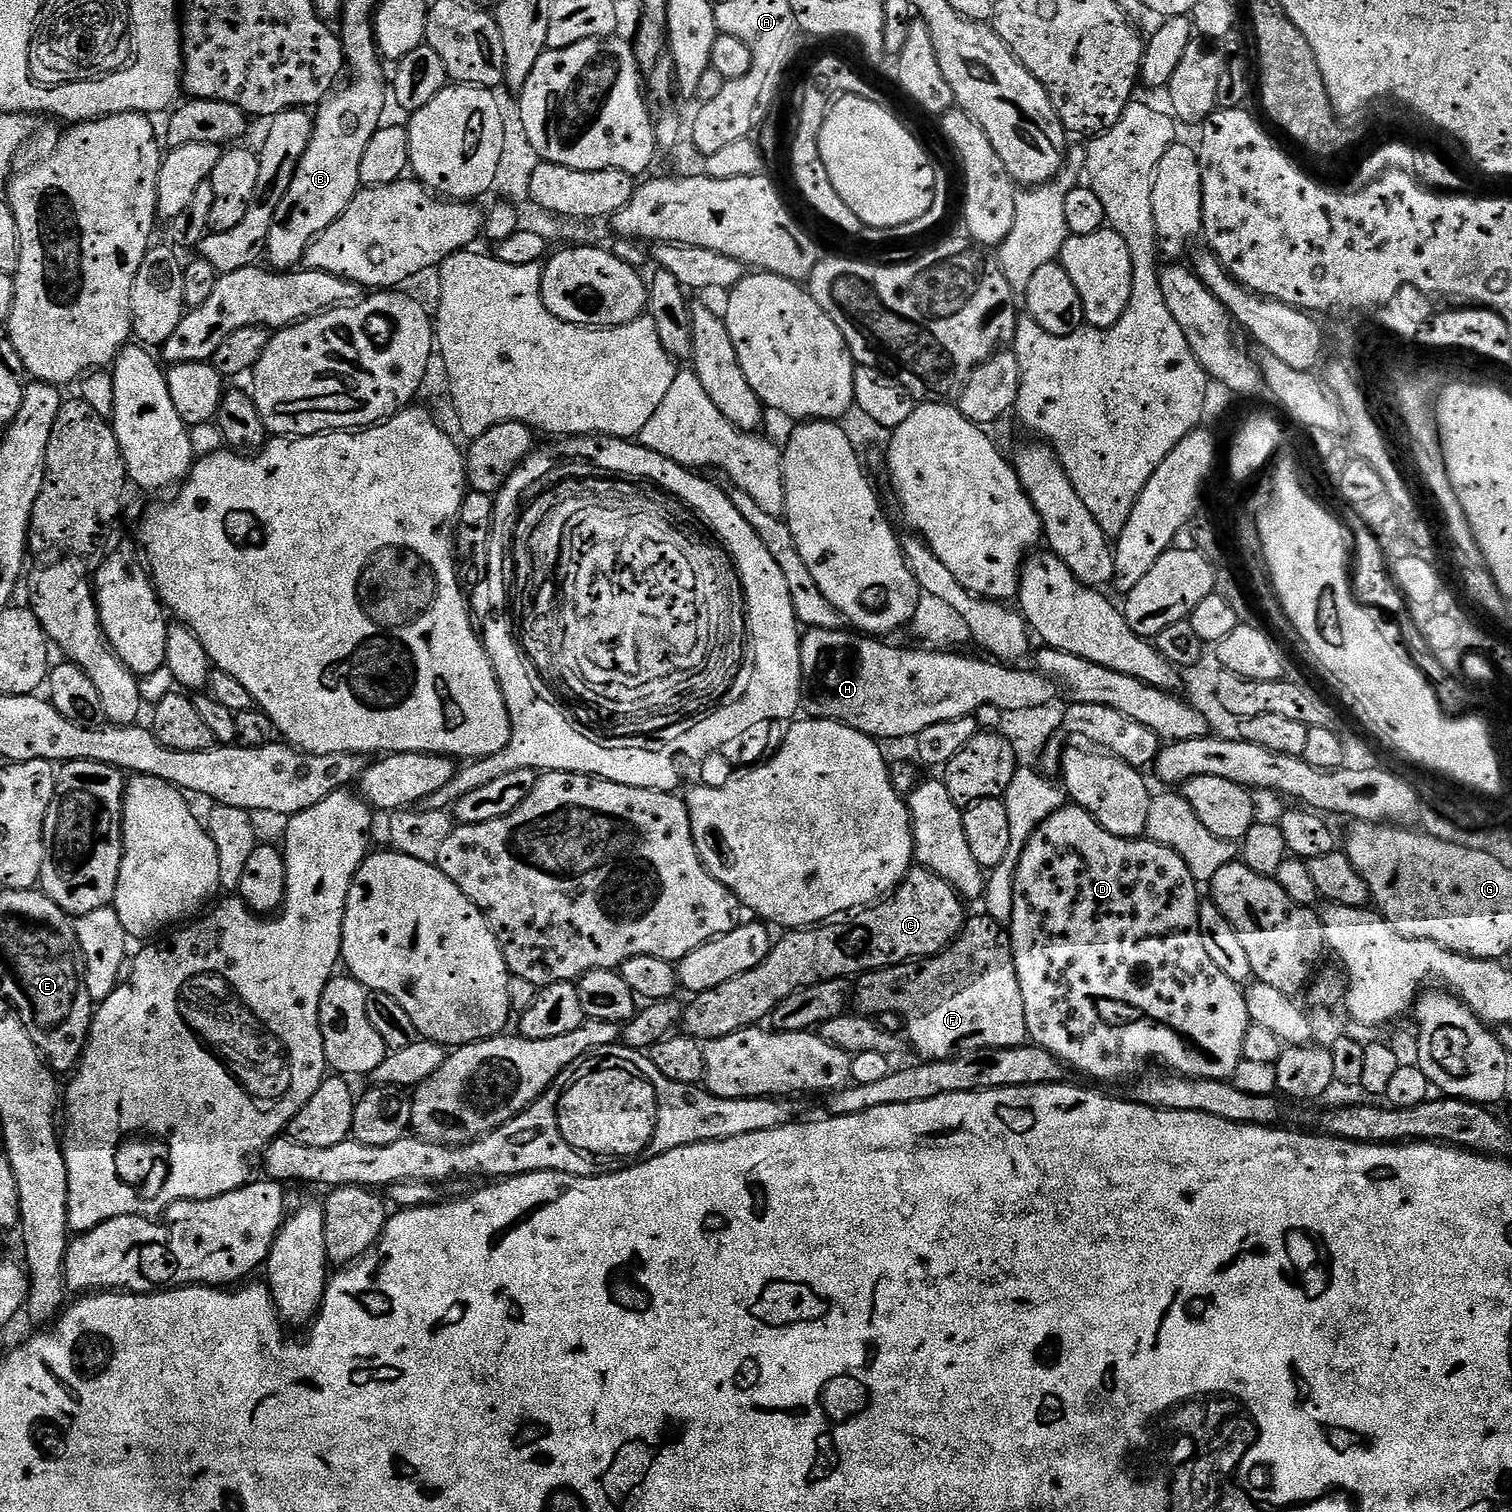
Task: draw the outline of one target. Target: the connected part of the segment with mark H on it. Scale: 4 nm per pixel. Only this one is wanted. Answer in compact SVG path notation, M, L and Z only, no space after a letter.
M809 628L800 637L800 665L804 679L806 700L812 703L813 717L837 720L877 742L914 738L926 726L950 722L954 718L974 716L978 706L993 705L1002 713L1008 710L1025 710L1053 703L1058 688L1052 677L1039 670L1027 672L1024 668L1008 668L1007 663L991 659L975 660L972 656L959 656L956 650L929 650L920 648L895 648L883 644L883 639L861 634L856 630L838 628Z

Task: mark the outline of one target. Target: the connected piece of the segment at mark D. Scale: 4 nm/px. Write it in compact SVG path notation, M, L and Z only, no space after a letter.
M1065 806L1057 809L1056 812L1050 814L1045 820L1038 825L1030 834L1024 848L1020 851L1020 857L1016 863L1016 873L1014 874L1014 894L1010 898L1012 904L1012 928L1010 924L1010 935L1012 938L1012 953L1014 954L1014 966L1018 974L1018 986L1022 986L1022 1006L1026 1006L1026 1026L1028 1027L1028 1038L1031 1043L1037 1044L1039 1048L1050 1050L1050 1054L1054 1054L1069 1069L1072 1068L1076 1072L1081 1072L1084 1076L1089 1076L1092 1080L1116 1080L1119 1076L1135 1077L1141 1071L1147 1060L1161 1060L1165 1069L1171 1070L1181 1076L1191 1076L1194 1080L1227 1080L1233 1079L1232 1075L1236 1072L1236 1067L1242 1064L1244 1055L1242 1054L1242 1038L1246 1038L1246 1030L1250 1023L1248 1019L1248 1011L1246 1010L1246 998L1244 997L1244 988L1239 984L1235 984L1230 978L1226 978L1226 974L1222 974L1222 970L1218 970L1218 966L1214 966L1210 954L1206 954L1205 948L1202 947L1202 934L1198 934L1198 910L1200 909L1200 901L1202 893L1199 892L1198 882L1190 874L1190 866L1186 866L1186 862L1182 862L1182 858L1178 858L1178 854L1174 854L1174 850L1170 850L1166 846L1162 846L1158 842L1147 838L1137 838L1135 840L1123 840L1114 834L1107 832L1102 825L1095 820L1086 810L1075 806Z

